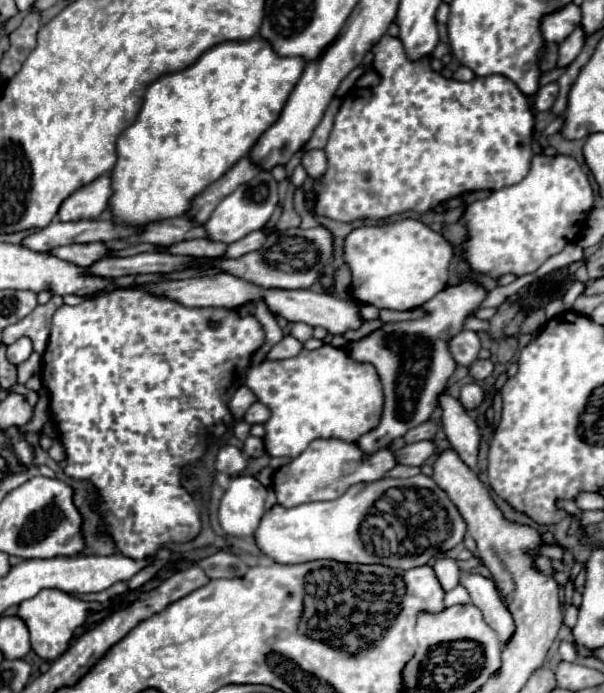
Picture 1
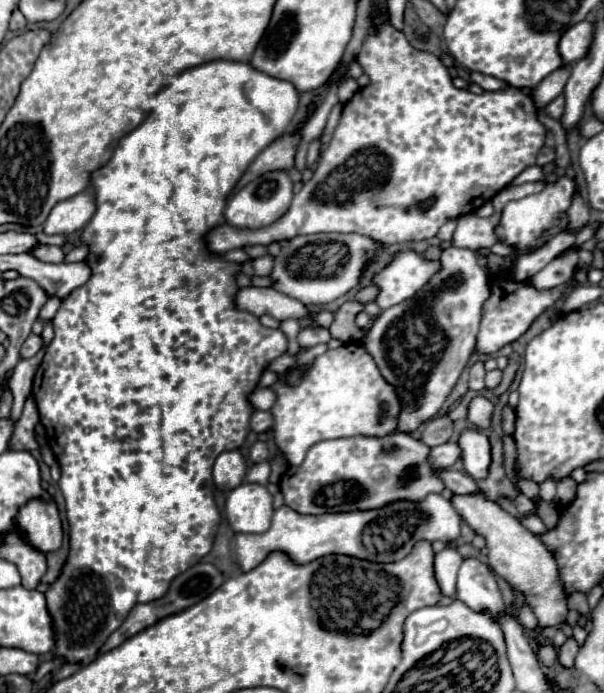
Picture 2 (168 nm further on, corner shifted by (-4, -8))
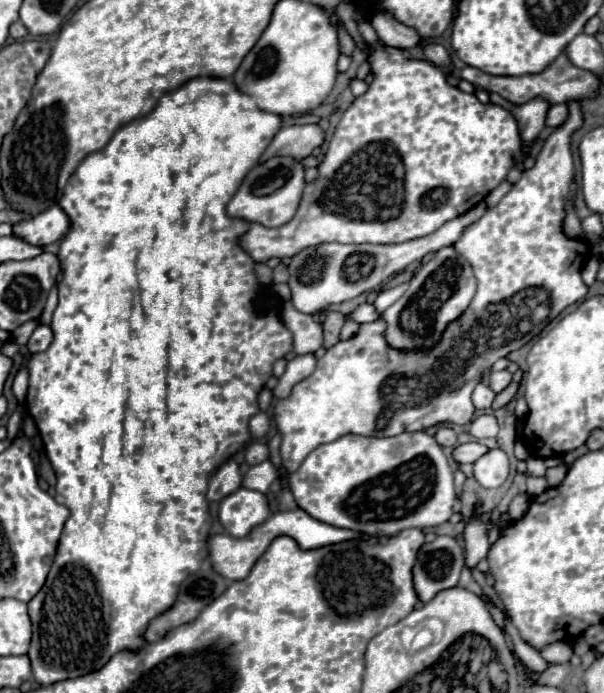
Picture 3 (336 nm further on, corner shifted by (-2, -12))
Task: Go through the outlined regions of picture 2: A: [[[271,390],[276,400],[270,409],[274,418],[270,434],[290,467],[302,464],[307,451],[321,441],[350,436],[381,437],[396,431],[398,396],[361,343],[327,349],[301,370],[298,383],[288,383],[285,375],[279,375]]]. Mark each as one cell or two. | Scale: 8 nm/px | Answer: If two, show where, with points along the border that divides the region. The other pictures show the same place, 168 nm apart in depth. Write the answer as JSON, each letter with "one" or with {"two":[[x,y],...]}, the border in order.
{"A":"one"}

